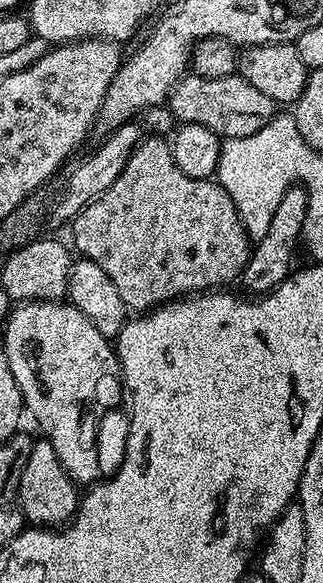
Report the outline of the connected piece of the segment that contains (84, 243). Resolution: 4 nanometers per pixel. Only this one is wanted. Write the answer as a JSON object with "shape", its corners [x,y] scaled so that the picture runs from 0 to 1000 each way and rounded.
{"shape":[[[464,235],[406,261],[350,321],[276,346],[214,386],[238,434],[245,425],[241,439],[300,451],[350,479],[362,506],[406,533],[464,533],[557,509],[712,491],[703,487],[749,470],[783,425],[721,341],[709,341],[675,309],[625,310],[573,300],[536,273],[526,240]]]}

